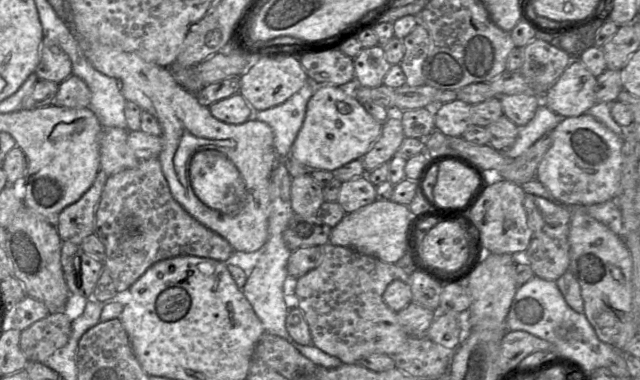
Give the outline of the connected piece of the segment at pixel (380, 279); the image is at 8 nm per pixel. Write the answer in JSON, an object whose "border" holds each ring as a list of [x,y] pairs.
{"border":[[[329,242],[322,246],[320,264],[297,279],[296,297],[312,336],[312,344],[324,353],[340,359],[343,364],[357,364],[371,354],[394,355],[408,341],[408,335],[398,322],[397,312],[383,301],[383,293],[394,280],[404,278],[403,271],[394,263],[386,263],[376,257],[359,253],[351,248],[336,246]]]}

